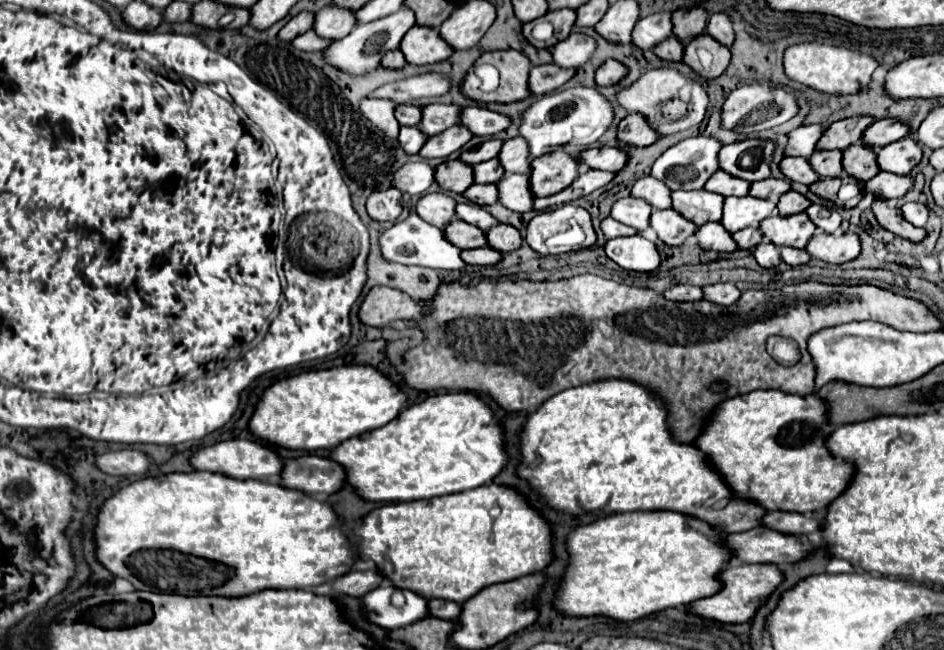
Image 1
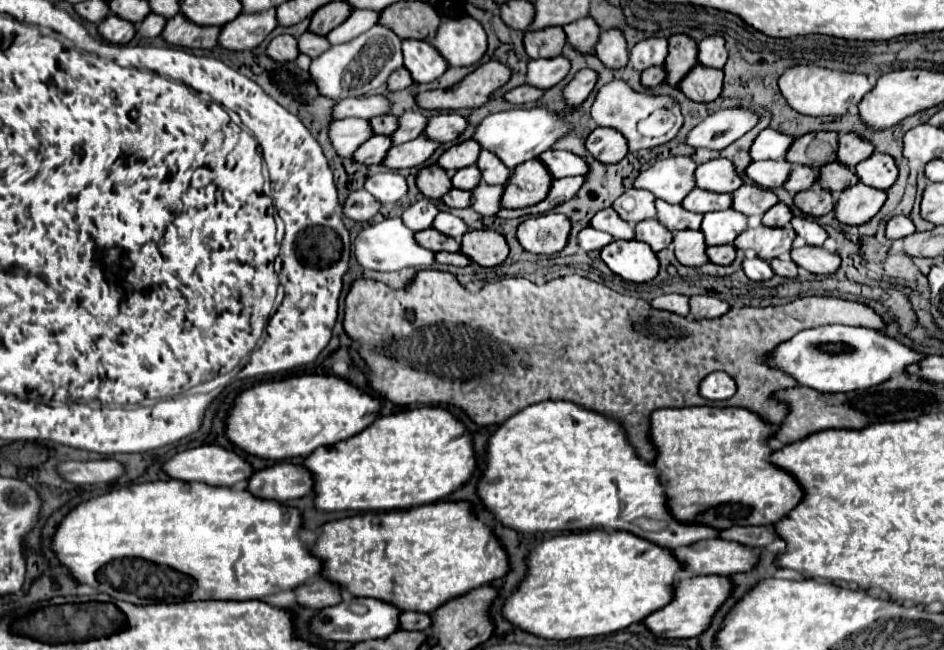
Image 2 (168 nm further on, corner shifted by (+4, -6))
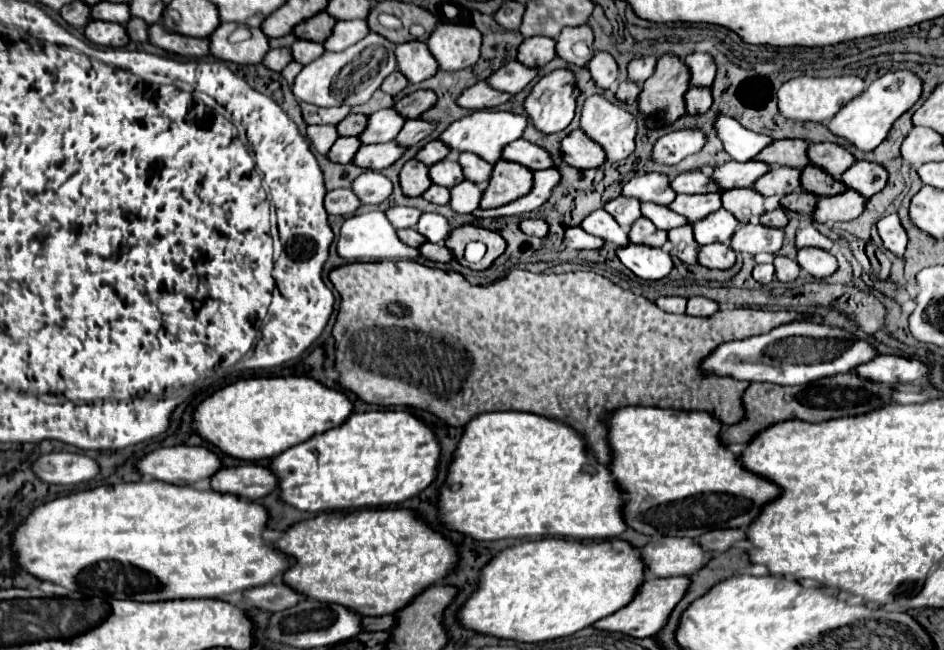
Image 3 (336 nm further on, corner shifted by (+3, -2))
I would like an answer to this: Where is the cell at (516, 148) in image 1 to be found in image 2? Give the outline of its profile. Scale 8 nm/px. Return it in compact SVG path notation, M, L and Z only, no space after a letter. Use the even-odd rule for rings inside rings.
M481 150L479 158L477 158L477 168L481 170L483 182L487 182L491 186L495 186L495 184L503 186L511 174L511 170L507 166L501 166L501 160L495 154L491 154L489 150Z

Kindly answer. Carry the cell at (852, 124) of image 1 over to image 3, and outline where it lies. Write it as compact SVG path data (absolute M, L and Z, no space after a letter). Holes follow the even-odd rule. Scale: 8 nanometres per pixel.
M800 138L776 140L768 146L768 150L762 150L762 154L758 154L758 160L770 162L770 166L806 168L810 164L808 148L810 148L810 142Z

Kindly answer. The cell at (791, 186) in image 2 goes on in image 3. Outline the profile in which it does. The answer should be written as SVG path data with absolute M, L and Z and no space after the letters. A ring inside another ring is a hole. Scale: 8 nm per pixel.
M778 166L778 168L770 170L770 174L762 176L754 184L754 188L762 196L786 196L786 194L792 194L792 192L800 192L800 188L802 188L800 176L802 176L800 168Z

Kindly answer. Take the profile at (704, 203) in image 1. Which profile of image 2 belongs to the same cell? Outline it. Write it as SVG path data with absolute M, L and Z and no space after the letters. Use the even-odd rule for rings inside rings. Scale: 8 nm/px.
M655 200L655 208L657 208L657 220L667 226L673 234L679 232L679 230L685 230L685 228L691 228L691 230L699 230L699 224L701 224L701 214L695 214L695 212L687 212L685 208L681 208L679 204L667 204L663 200Z

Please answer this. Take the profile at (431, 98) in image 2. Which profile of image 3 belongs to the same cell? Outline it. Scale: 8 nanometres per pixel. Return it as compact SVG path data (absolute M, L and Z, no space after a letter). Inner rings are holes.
M416 90L416 92L408 94L408 96L404 96L396 104L396 110L406 118L418 118L426 110L430 110L436 104L436 100L438 100L438 96L432 90Z

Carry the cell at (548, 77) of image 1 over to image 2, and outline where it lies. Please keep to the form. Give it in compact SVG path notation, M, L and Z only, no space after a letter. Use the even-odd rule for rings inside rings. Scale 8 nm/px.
M517 86L513 90L509 90L503 100L511 102L511 104L527 104L527 102L535 102L543 96L543 90L533 88L533 86Z

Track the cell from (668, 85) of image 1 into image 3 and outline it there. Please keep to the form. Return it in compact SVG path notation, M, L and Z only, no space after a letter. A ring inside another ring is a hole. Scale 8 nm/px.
M594 94L584 102L580 128L604 146L608 162L620 162L634 152L638 120L638 114L626 112L620 104Z

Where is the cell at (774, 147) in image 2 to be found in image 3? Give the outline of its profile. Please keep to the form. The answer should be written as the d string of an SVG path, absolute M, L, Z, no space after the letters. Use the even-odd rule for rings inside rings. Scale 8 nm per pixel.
M720 116L716 122L716 130L718 130L718 136L722 138L726 152L738 162L756 158L766 146L774 142L774 138L770 136L764 136L740 126L740 122L730 116Z

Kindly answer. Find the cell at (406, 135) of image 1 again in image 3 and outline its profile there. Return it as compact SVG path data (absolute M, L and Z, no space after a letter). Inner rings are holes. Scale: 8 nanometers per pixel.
M354 136L354 138L338 138L338 142L330 148L328 158L330 158L332 162L350 164L350 162L354 160L356 152L360 150L360 146L362 146L362 142L360 142L358 136Z

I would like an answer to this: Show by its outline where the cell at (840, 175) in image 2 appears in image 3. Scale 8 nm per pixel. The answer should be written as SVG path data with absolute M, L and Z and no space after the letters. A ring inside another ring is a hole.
M810 164L804 168L802 186L804 186L804 190L808 190L816 196L834 196L834 194L842 194L844 190L848 190L842 180L832 178L826 170L822 170L816 164Z

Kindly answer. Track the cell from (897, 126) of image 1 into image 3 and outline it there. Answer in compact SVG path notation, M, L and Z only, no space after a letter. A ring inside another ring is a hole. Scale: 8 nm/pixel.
M824 142L810 146L810 162L822 166L834 178L840 178L856 162L856 156L840 144Z

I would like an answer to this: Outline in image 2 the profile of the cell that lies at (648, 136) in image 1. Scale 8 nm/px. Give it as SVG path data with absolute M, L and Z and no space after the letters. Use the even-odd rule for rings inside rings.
M595 128L585 140L585 148L603 164L617 164L627 156L625 138L613 128Z

